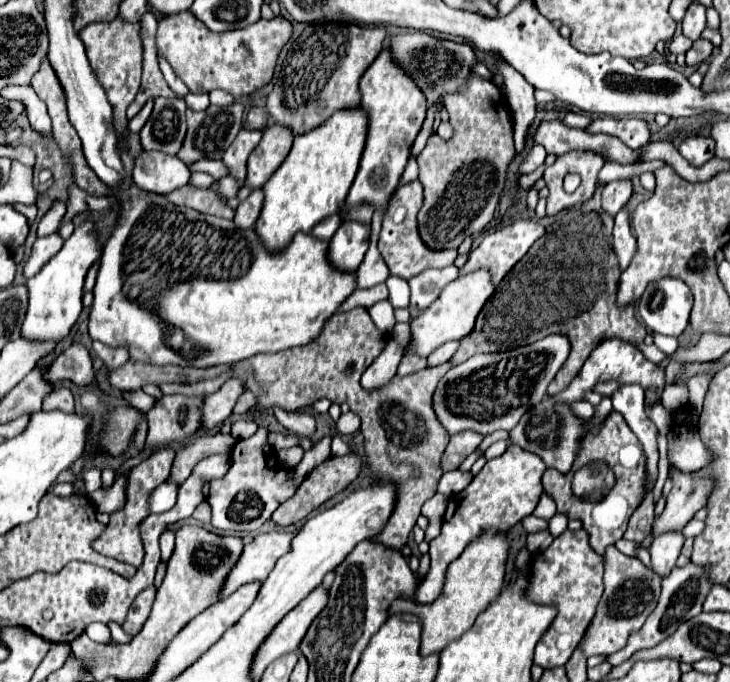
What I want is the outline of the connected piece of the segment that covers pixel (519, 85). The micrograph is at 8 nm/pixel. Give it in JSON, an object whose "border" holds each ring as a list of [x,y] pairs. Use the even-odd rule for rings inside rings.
{"border":[[[495,59],[495,71],[503,77],[503,83],[507,87],[507,101],[511,111],[515,113],[515,149],[517,153],[523,149],[527,127],[535,119],[535,97],[533,97],[533,85],[525,81],[521,73],[517,73],[507,61]]]}

